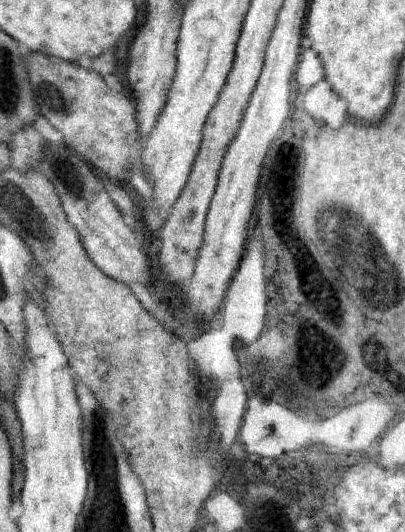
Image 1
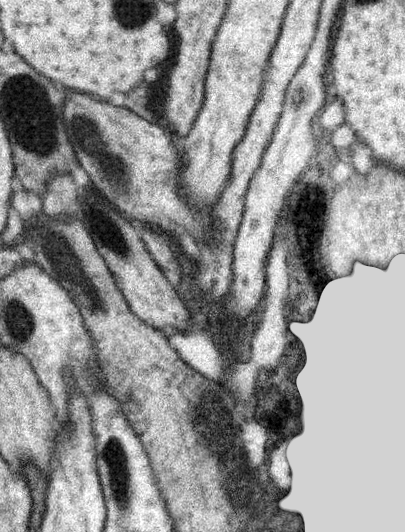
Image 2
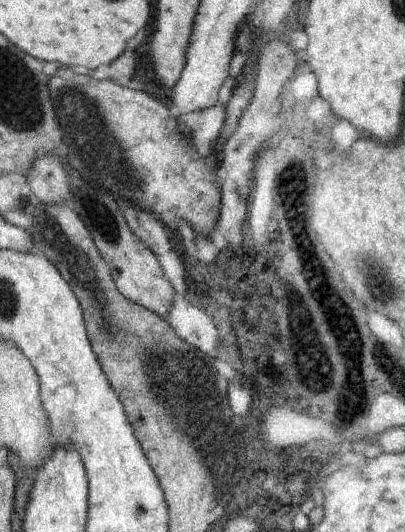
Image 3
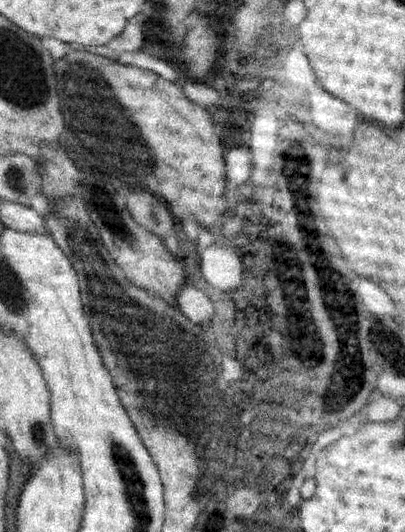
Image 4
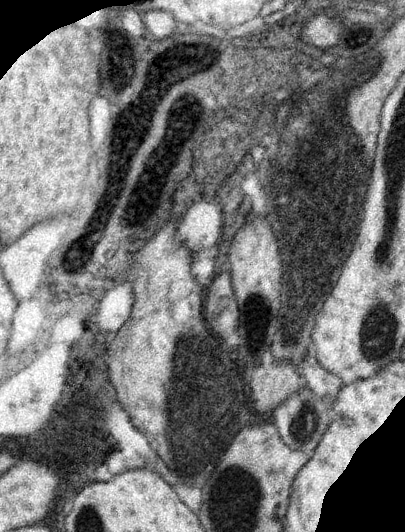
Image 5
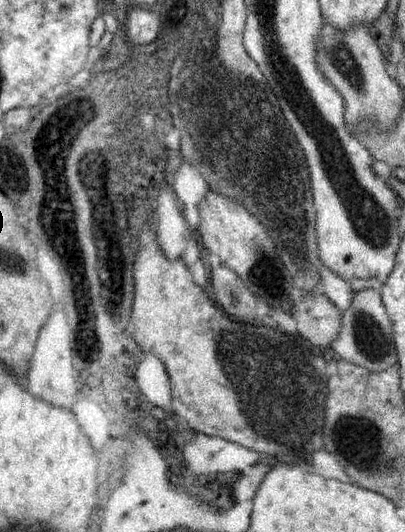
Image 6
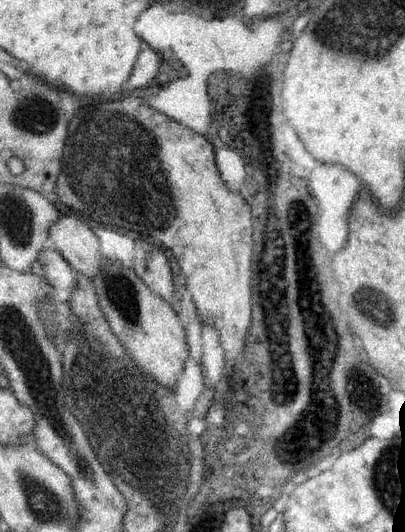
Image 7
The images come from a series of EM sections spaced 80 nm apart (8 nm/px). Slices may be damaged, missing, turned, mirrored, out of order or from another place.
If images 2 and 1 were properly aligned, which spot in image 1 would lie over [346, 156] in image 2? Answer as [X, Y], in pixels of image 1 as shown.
[323, 120]

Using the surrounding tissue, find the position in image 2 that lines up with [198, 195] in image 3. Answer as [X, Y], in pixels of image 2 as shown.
[220, 229]

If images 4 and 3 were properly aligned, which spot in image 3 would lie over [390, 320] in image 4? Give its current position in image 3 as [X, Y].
[395, 344]

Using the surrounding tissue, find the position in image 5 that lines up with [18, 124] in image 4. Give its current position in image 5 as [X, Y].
[269, 470]

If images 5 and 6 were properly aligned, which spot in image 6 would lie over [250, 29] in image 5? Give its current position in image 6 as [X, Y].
[93, 63]

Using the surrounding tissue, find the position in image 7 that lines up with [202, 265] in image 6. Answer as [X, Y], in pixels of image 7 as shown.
[177, 289]

